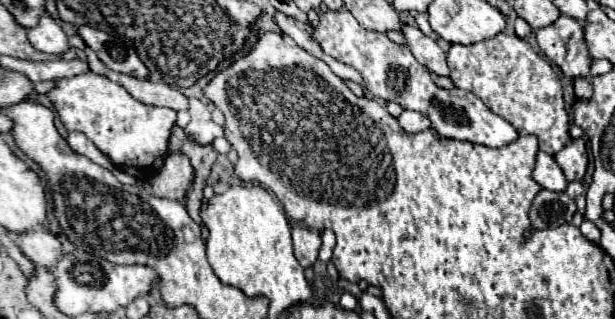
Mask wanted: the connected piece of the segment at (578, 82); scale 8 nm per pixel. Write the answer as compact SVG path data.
M575 79L573 85L575 85L575 95L577 97L583 97L583 101L587 101L587 97L591 97L591 83L589 83L589 79Z

